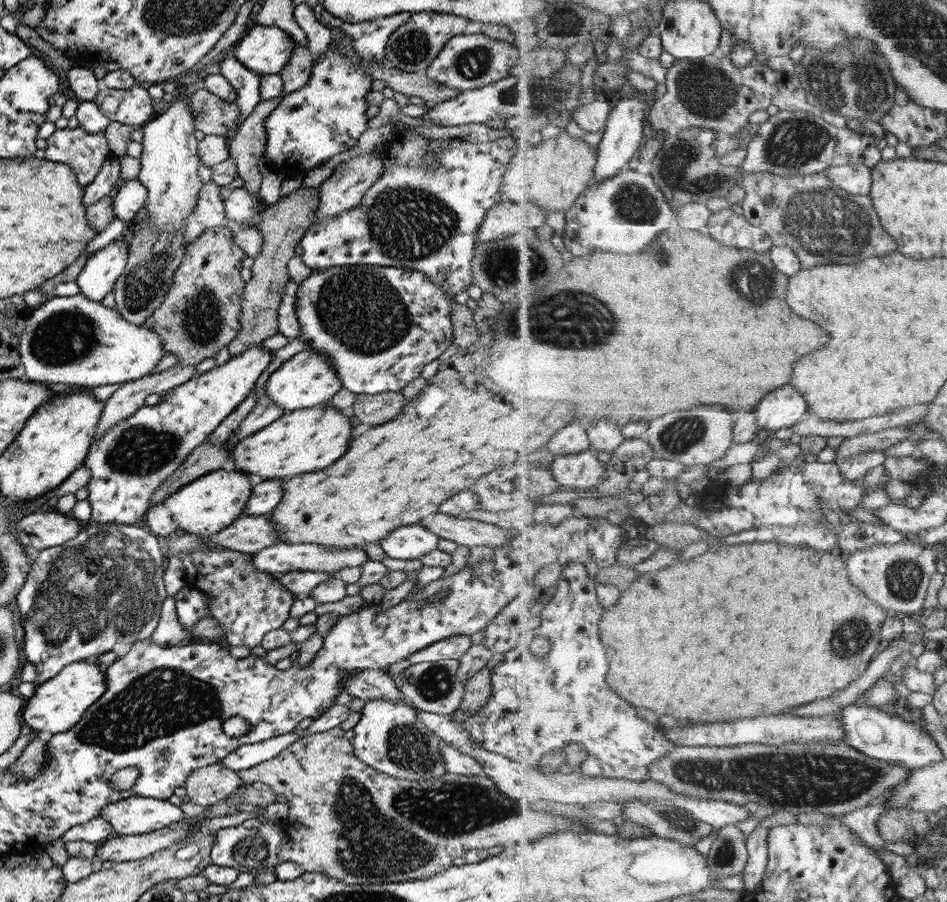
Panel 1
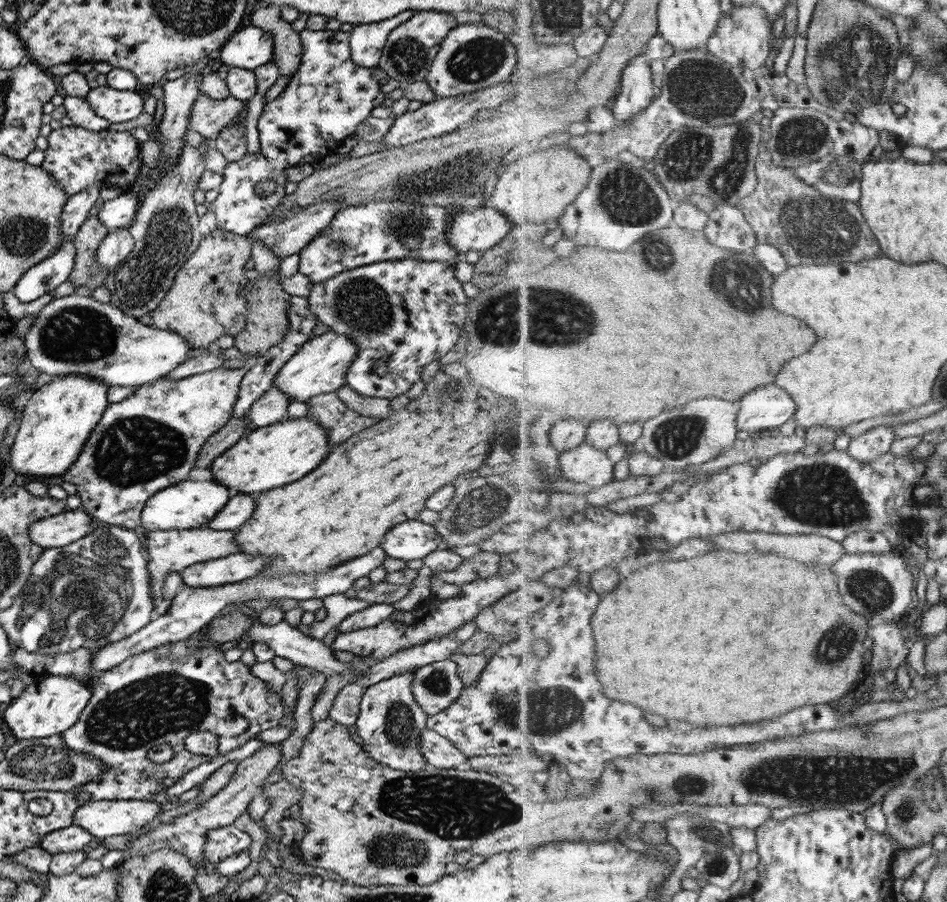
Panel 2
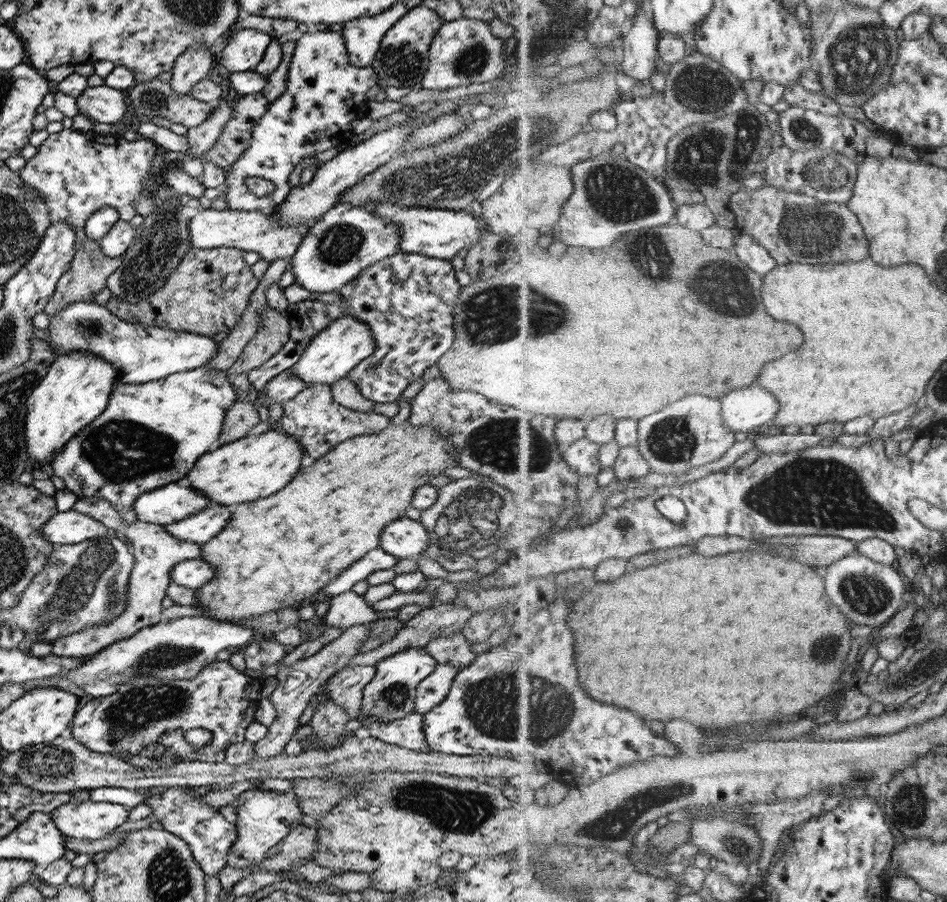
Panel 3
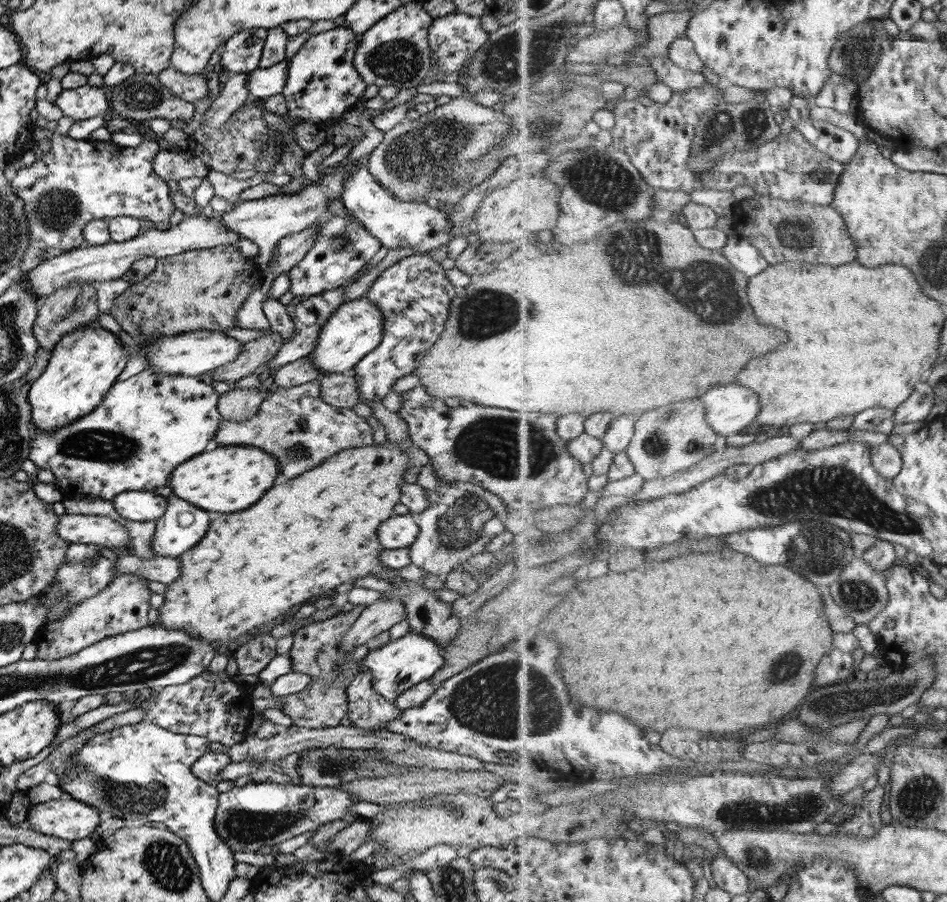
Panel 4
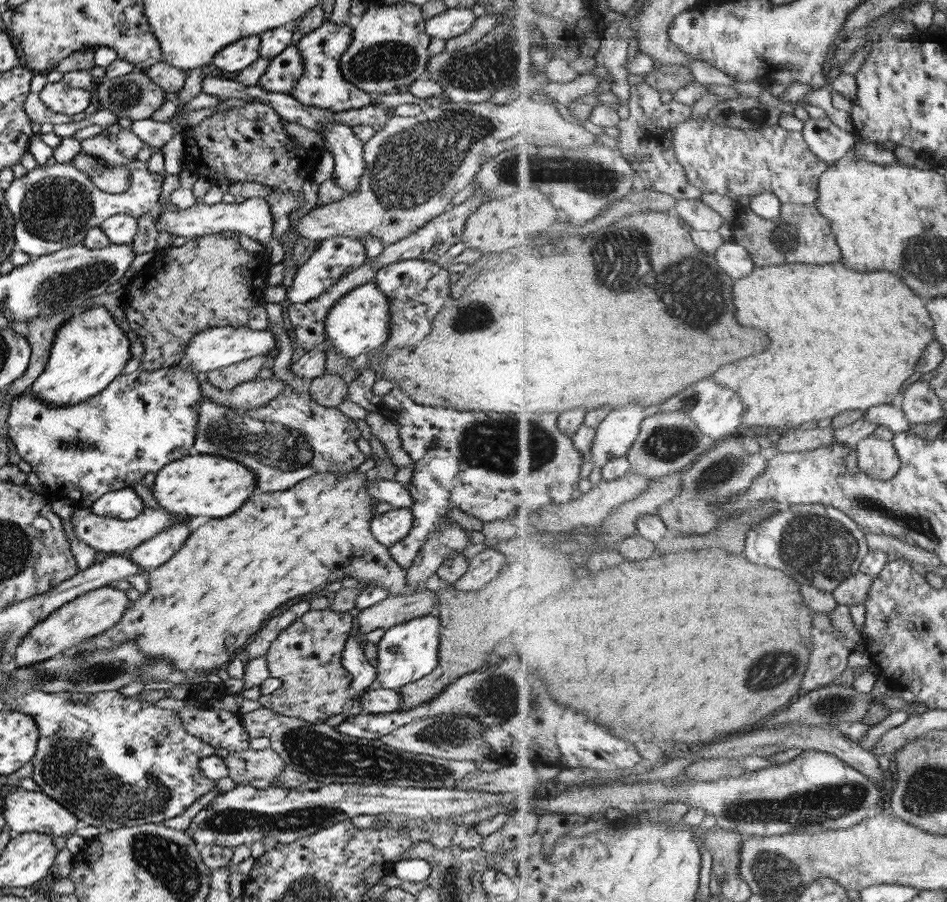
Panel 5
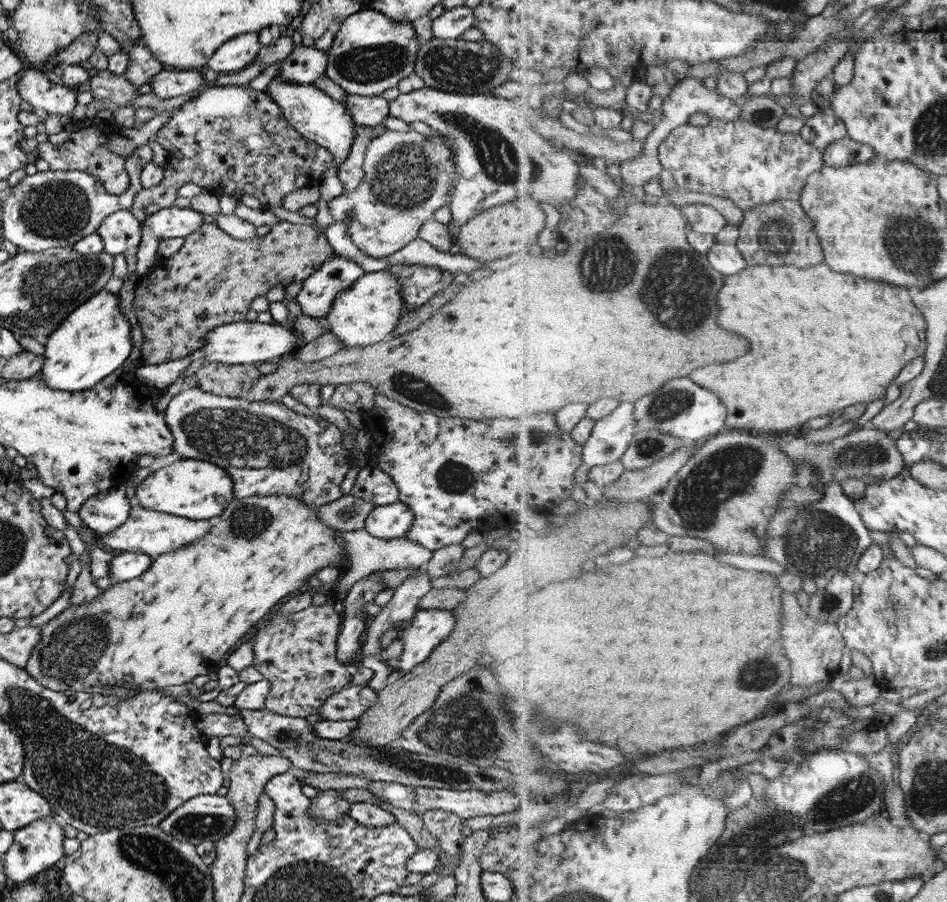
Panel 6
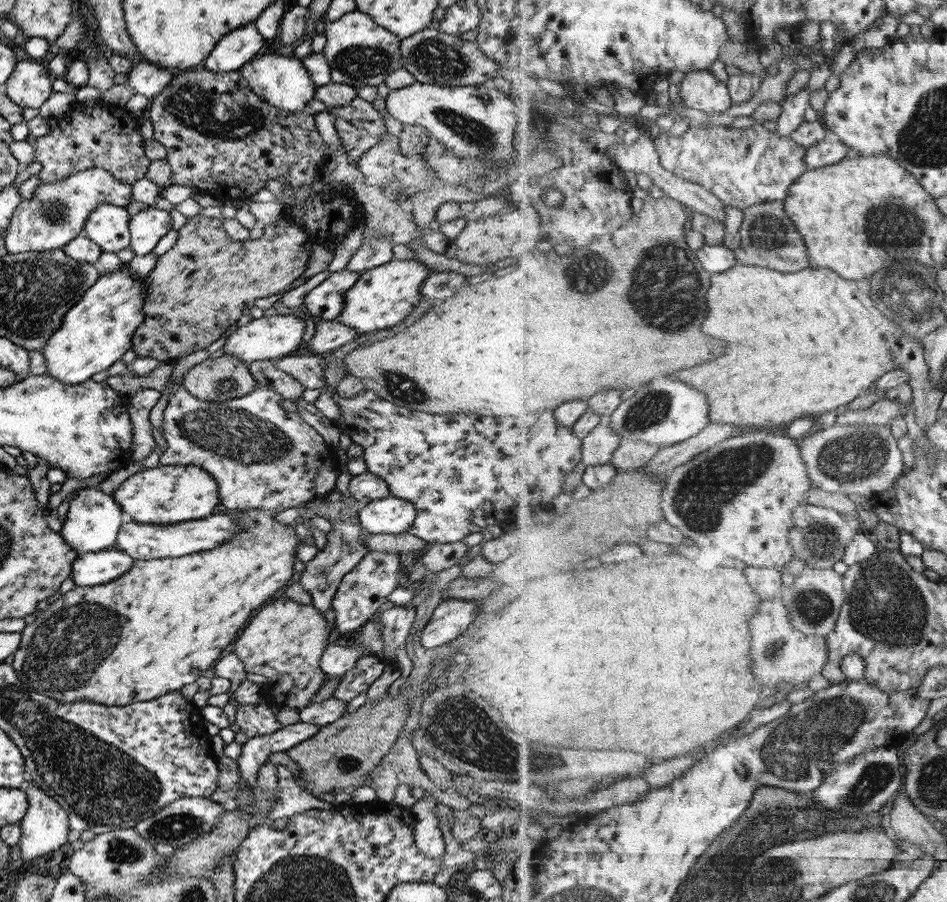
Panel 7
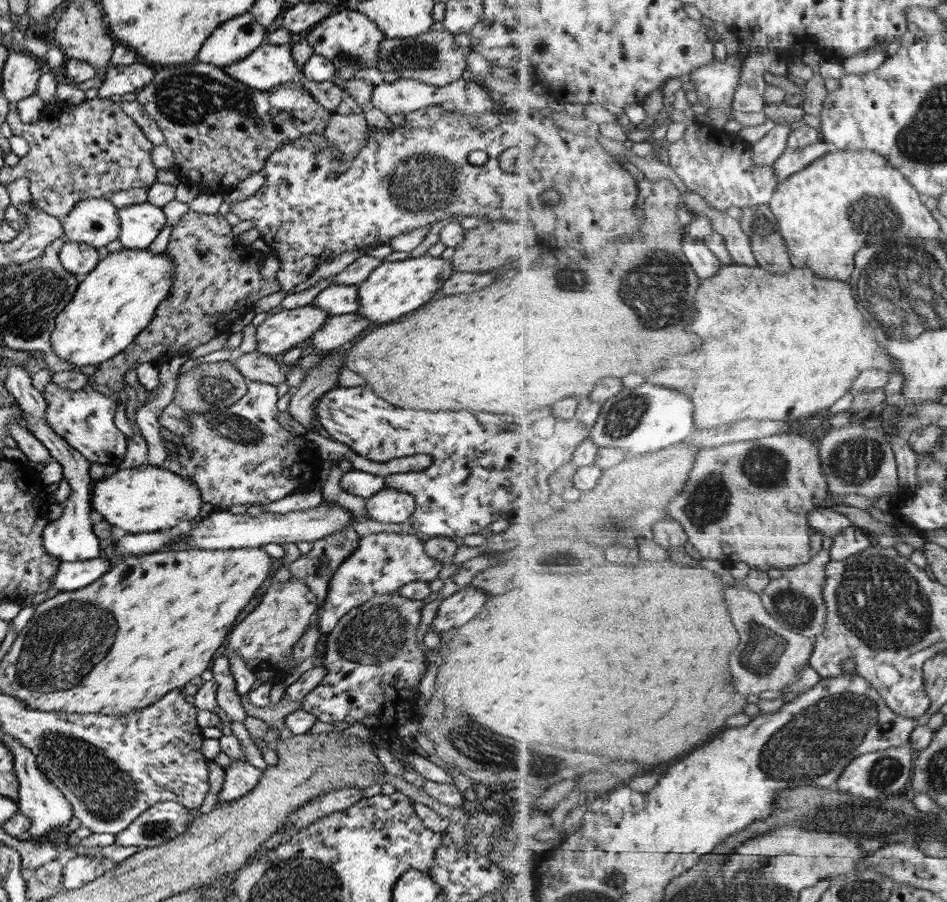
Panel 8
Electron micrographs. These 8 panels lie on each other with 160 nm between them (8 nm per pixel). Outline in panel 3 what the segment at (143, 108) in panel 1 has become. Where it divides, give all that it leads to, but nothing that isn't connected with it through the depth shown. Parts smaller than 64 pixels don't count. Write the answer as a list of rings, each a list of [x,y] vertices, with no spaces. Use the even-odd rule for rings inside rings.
[[[103,84],[85,88],[79,97],[75,97],[75,104],[79,115],[93,122],[114,124],[125,114],[126,100],[123,91]]]

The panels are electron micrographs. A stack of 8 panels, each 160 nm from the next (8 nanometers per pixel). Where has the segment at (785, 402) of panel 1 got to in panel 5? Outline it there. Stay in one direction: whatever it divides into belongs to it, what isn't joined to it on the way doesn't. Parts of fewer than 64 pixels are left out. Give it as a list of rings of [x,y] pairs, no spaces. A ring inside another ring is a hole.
[[[699,380],[685,392],[679,392],[677,396],[669,398],[660,406],[662,412],[677,412],[684,410],[697,426],[700,426],[701,432],[713,439],[720,440],[723,437],[736,435],[737,428],[742,426],[745,407],[739,394],[729,390],[727,386],[721,386],[713,380]]]

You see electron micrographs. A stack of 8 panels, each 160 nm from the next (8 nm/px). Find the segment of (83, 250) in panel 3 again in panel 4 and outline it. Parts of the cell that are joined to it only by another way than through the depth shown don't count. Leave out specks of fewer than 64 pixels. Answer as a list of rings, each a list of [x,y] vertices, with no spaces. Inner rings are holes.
[[[74,282],[74,284],[58,288],[40,302],[32,320],[31,333],[37,341],[38,348],[50,352],[57,341],[63,338],[65,334],[80,326],[93,323],[99,314],[95,285],[92,282]]]

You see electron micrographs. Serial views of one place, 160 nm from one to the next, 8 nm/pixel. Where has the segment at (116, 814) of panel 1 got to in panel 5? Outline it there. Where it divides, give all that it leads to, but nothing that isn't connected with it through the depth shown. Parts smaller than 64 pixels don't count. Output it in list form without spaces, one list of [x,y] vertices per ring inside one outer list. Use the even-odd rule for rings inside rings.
[[[16,787],[10,790],[2,800],[3,802],[3,818],[5,825],[13,832],[35,832],[46,834],[50,837],[65,836],[75,834],[75,829],[81,824],[71,815],[65,811],[60,804],[51,800],[49,796],[41,791],[27,791],[22,787]]]

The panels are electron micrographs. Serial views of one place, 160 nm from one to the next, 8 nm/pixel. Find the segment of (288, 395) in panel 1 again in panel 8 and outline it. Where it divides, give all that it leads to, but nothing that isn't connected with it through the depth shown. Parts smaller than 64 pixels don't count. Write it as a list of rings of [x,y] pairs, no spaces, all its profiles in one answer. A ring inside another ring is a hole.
[[[427,254],[415,259],[382,262],[358,285],[359,306],[355,313],[371,320],[372,327],[396,322],[438,295],[440,286],[452,272],[453,269],[441,257]]]

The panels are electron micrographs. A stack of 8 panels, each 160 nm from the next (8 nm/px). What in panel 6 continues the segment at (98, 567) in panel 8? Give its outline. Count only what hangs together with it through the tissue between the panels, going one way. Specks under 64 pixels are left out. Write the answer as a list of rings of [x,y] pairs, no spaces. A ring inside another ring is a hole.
[[[114,552],[108,561],[108,578],[112,582],[130,581],[146,570],[152,558],[137,552]]]

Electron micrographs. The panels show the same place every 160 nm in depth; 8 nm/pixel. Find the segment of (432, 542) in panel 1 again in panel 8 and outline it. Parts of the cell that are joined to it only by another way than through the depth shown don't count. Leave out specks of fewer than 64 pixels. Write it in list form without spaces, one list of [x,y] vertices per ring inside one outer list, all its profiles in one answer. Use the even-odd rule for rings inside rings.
[[[384,486],[365,499],[364,508],[371,520],[399,524],[408,520],[414,504],[415,499],[408,492]]]

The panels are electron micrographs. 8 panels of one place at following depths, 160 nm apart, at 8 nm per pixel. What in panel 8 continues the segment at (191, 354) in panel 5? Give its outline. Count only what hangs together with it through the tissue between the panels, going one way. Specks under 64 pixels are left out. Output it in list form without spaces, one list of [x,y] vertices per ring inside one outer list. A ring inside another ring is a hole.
[[[309,303],[294,309],[277,309],[257,325],[255,339],[259,354],[273,356],[303,345],[328,317],[322,308]]]

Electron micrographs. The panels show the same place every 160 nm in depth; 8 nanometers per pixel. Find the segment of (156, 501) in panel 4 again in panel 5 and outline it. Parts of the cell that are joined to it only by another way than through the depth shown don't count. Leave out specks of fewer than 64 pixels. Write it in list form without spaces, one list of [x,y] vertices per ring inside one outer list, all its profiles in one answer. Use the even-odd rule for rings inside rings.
[[[132,488],[106,492],[87,508],[97,516],[109,516],[119,520],[135,518],[143,508],[141,499]]]

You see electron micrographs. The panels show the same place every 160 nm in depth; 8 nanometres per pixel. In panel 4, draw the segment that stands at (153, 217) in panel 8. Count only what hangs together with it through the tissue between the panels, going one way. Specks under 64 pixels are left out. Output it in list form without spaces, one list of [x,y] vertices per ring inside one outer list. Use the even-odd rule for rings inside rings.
[[[353,161],[337,167],[333,173],[323,173],[319,182],[310,182],[299,193],[292,196],[279,193],[274,196],[259,198],[259,200],[243,201],[233,208],[227,208],[227,211],[221,214],[219,221],[227,227],[227,231],[257,244],[257,256],[251,261],[253,266],[264,271],[270,264],[273,247],[281,238],[309,228],[311,224],[315,224],[315,220],[325,222],[331,219],[327,206],[341,196],[345,177],[359,165],[361,165],[359,162]]]

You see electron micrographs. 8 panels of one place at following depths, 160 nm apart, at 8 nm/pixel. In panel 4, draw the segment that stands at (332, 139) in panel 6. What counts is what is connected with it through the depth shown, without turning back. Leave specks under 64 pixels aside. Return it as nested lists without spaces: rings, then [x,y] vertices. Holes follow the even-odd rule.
[[[366,166],[355,167],[346,177],[342,184],[340,200],[343,208],[355,220],[361,222],[365,231],[379,241],[380,246],[393,248],[409,244],[417,249],[419,254],[424,254],[430,249],[438,248],[441,244],[449,242],[451,237],[451,221],[447,219],[447,213],[434,208],[433,203],[405,203],[397,201],[391,195],[391,191],[381,186]]]

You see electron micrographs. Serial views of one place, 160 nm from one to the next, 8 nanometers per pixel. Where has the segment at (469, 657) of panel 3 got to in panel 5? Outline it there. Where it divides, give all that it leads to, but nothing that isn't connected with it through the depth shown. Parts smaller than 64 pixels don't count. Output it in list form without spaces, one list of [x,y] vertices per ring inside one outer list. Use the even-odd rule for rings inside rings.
[[[356,468],[349,471],[347,475],[339,475],[339,473],[319,473],[315,474],[309,479],[305,479],[291,488],[286,488],[281,491],[271,492],[253,492],[242,503],[235,512],[223,518],[211,518],[207,522],[201,524],[186,538],[183,544],[172,554],[162,565],[156,566],[148,572],[146,583],[147,589],[143,593],[139,593],[139,597],[135,601],[130,601],[120,619],[108,629],[103,632],[88,638],[86,641],[80,642],[76,647],[68,648],[62,652],[62,656],[74,656],[74,654],[88,654],[100,648],[114,648],[126,640],[132,640],[136,644],[136,648],[150,658],[164,658],[168,660],[177,671],[183,673],[194,671],[197,674],[206,674],[211,670],[223,664],[223,662],[230,661],[231,654],[245,644],[245,640],[255,634],[263,625],[263,622],[269,620],[273,610],[279,608],[281,604],[285,604],[291,598],[309,594],[322,590],[325,584],[333,582],[334,580],[341,580],[341,578],[352,578],[358,580],[368,580],[375,582],[375,586],[386,588],[390,595],[411,594],[419,591],[409,587],[406,584],[405,571],[399,568],[399,565],[390,557],[387,547],[379,544],[370,533],[369,523],[375,516],[372,512],[374,504],[378,500],[374,500],[366,493],[367,475],[357,474]]]

